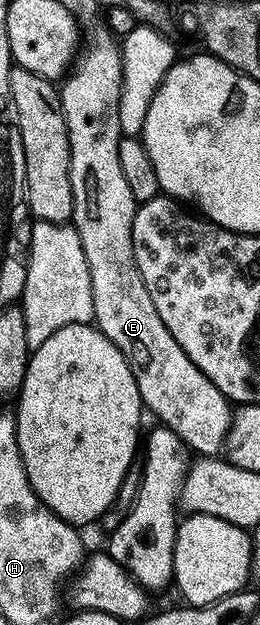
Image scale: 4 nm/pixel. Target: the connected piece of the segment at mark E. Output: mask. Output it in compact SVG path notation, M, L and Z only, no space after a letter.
M107 24L92 25L88 30L85 28L82 33L82 48L77 52L70 72L59 86L60 102L70 139L70 187L72 188L70 223L78 231L78 239L82 239L82 251L86 251L86 263L90 271L90 291L94 303L92 312L94 324L106 335L106 339L110 339L110 343L114 343L114 347L118 347L118 351L122 351L134 375L134 383L138 387L143 408L147 412L149 409L160 420L157 422L163 428L174 431L174 435L178 435L178 439L182 439L193 454L200 457L215 457L225 448L226 436L232 426L234 411L231 402L188 358L186 351L178 347L174 335L166 331L166 323L162 323L162 315L158 315L158 307L154 307L154 299L150 299L150 291L146 291L146 283L142 283L142 275L134 259L132 228L138 197L130 187L130 183L126 183L126 175L122 175L122 162L118 160L118 143L122 136L118 119L122 87L120 51L121 46L113 33L108 30Z

